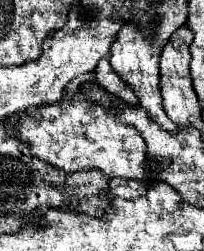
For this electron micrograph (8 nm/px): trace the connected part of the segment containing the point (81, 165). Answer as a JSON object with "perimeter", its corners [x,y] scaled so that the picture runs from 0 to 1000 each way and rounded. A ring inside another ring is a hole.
{"perimeter":[[[387,367],[358,390],[309,382],[309,398],[279,414],[132,438],[93,462],[83,526],[152,574],[162,622],[319,685],[485,669],[515,701],[583,709],[691,709],[711,693],[701,645],[721,582],[691,534],[672,534],[652,502],[583,486],[554,438],[515,438],[495,414],[417,398],[417,382]]]}

